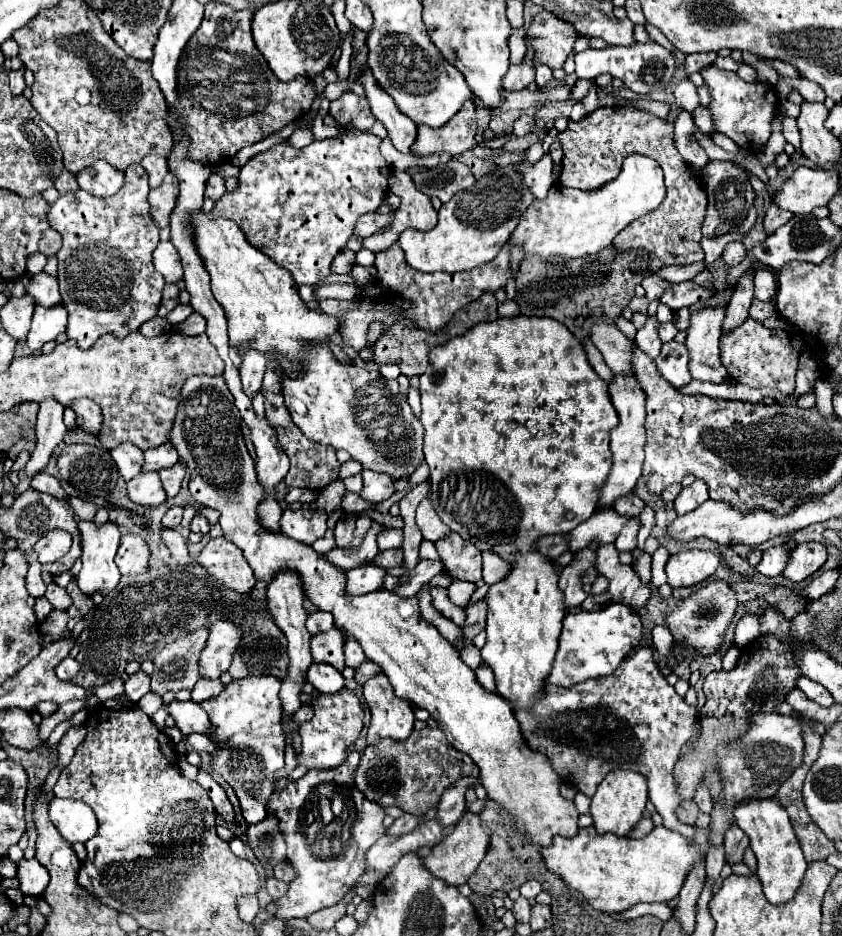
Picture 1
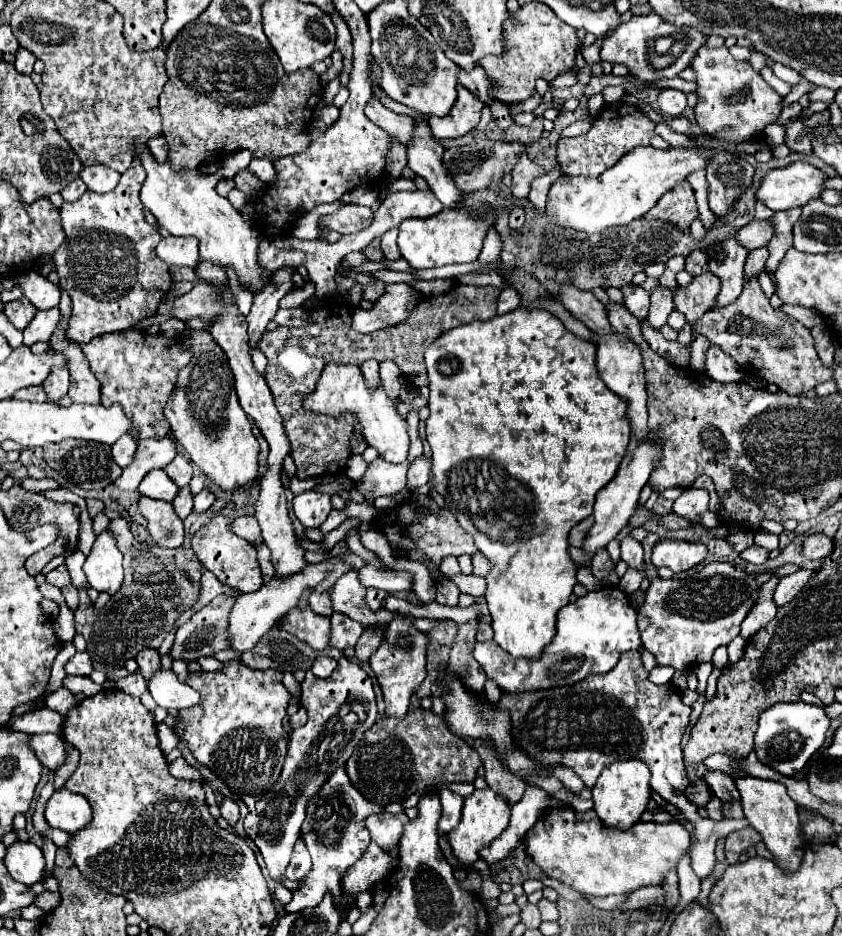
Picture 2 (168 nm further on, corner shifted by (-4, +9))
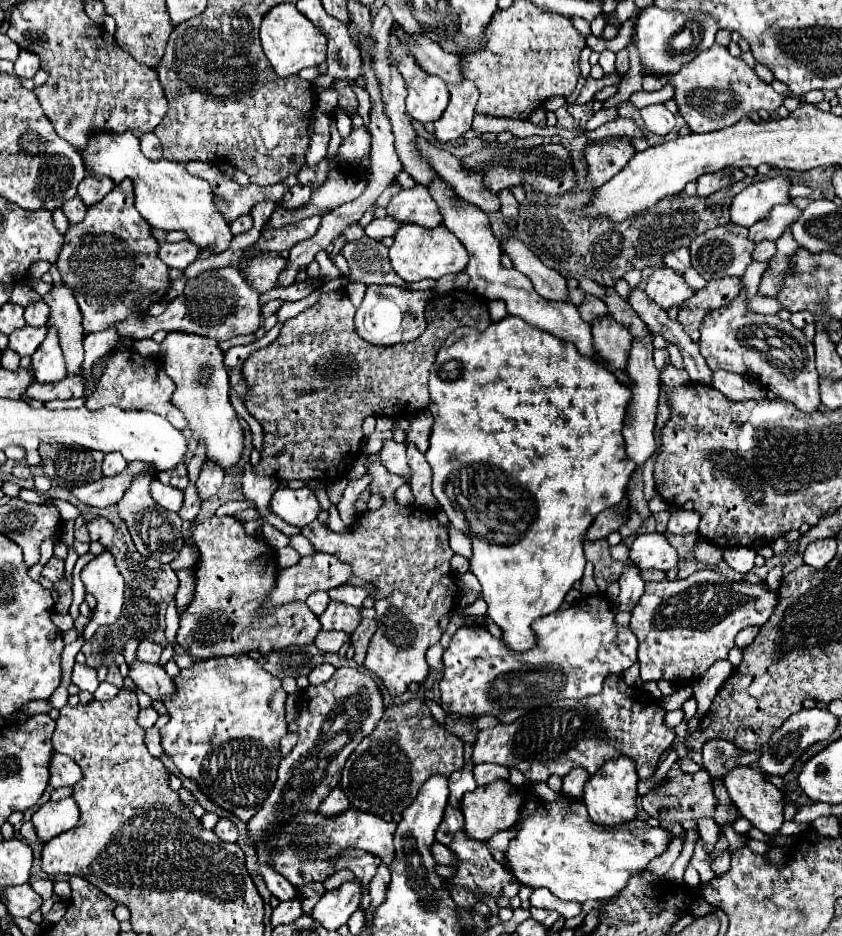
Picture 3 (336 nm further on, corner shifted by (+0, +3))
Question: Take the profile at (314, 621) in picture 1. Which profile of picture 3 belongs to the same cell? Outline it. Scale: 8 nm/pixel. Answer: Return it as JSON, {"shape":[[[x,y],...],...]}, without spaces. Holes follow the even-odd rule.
{"shape":[[[314,591],[314,593],[306,599],[306,605],[310,607],[310,611],[312,611],[314,615],[322,615],[322,613],[326,611],[328,603],[330,603],[330,599],[328,599],[328,593],[326,593],[326,591]]]}

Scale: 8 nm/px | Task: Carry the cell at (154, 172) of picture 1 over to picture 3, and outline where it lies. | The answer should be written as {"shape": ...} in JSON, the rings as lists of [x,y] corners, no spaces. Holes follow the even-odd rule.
{"shape":[[[146,133],[142,139],[142,153],[148,157],[148,159],[160,159],[162,157],[162,143],[158,141],[158,137],[154,133]]]}

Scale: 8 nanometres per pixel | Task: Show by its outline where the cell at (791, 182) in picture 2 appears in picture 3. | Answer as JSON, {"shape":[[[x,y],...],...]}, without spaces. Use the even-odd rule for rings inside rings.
{"shape":[[[782,175],[748,185],[742,193],[734,197],[730,205],[730,223],[736,223],[740,227],[752,227],[758,219],[764,219],[768,215],[770,207],[790,201],[788,189],[790,179]]]}

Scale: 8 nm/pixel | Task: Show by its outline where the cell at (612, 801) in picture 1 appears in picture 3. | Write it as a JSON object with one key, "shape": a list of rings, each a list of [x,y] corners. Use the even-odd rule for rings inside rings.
{"shape":[[[618,757],[618,759],[608,759],[594,775],[584,785],[584,805],[588,809],[588,815],[594,823],[614,827],[628,823],[636,817],[638,807],[636,807],[636,783],[638,783],[638,773],[634,767],[634,761],[628,757]]]}

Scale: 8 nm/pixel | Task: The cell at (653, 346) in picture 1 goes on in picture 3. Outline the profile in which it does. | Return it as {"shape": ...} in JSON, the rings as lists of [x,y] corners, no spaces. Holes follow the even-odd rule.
{"shape":[[[668,267],[656,269],[646,285],[646,293],[652,297],[654,303],[658,303],[662,309],[668,309],[672,305],[680,305],[686,299],[690,299],[696,291],[684,281],[682,273],[672,271]]]}

